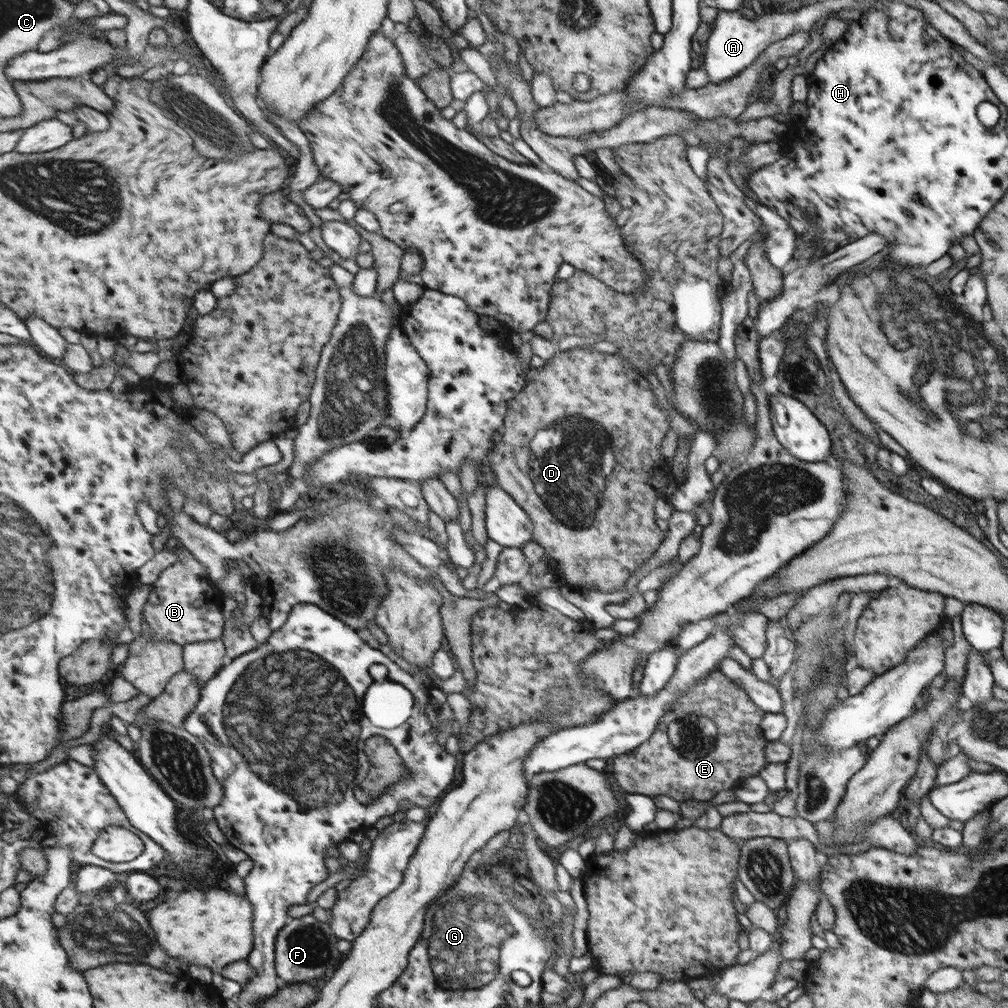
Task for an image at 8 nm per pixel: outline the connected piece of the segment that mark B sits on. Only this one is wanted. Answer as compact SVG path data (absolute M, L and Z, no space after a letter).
M188 548L181 550L181 562L167 568L153 585L144 616L154 638L160 642L176 642L184 647L198 642L222 640L228 620L222 613L222 602L228 597L208 577L208 569Z

